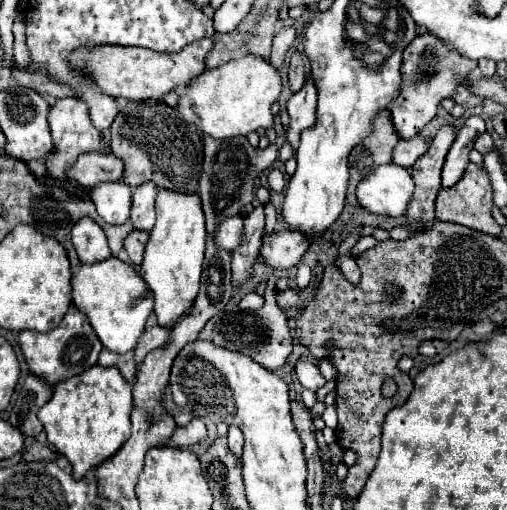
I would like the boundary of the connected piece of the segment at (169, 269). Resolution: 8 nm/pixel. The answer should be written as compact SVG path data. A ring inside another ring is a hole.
M158 192L156 198L156 224L150 230L150 238L140 264L140 276L154 298L154 314L158 326L174 328L186 312L194 306L194 296L200 288L200 274L206 248L206 228L200 198L196 194Z

